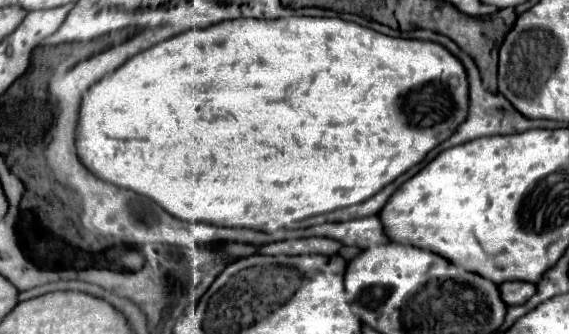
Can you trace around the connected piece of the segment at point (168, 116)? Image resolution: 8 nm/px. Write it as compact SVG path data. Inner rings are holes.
M282 17L234 19L206 29L190 29L170 37L126 61L120 69L90 87L78 121L76 151L84 165L100 179L150 197L170 215L190 223L248 227L274 233L312 215L364 203L396 177L418 165L436 145L446 141L466 121L470 107L468 77L462 61L434 41L388 37L338 17Z

